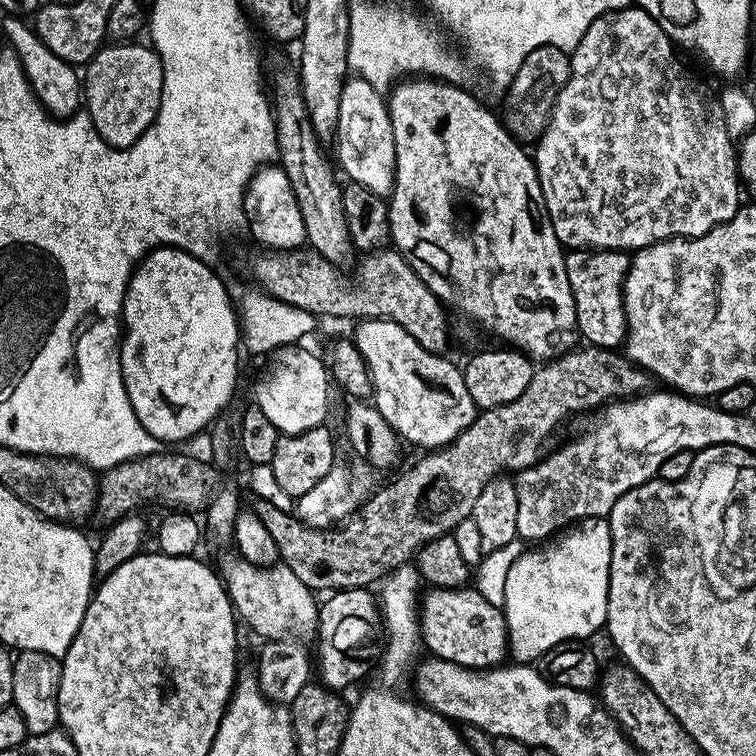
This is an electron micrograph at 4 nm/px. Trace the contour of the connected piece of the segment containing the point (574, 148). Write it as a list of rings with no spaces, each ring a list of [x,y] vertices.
[[[629,6],[617,12],[607,12],[594,22],[590,22],[590,30],[582,34],[582,42],[570,54],[568,65],[568,81],[560,87],[550,104],[548,123],[535,141],[534,163],[536,173],[542,186],[542,194],[546,202],[546,210],[550,222],[554,226],[554,234],[558,234],[561,244],[568,250],[635,250],[659,244],[662,240],[701,236],[714,226],[734,218],[734,214],[742,206],[742,185],[738,171],[738,152],[734,141],[726,130],[724,111],[717,93],[711,92],[706,85],[694,77],[688,76],[682,61],[676,57],[677,49],[672,39],[664,33],[662,26],[646,14],[646,10]]]

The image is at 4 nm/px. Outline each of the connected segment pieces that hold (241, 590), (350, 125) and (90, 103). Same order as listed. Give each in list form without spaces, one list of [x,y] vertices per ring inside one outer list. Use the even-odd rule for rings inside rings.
[[[233,558],[225,562],[222,579],[237,617],[243,623],[245,620],[265,641],[291,636],[316,636],[317,597],[313,589],[307,588],[295,576],[294,570],[290,570],[283,562],[277,562],[271,568],[259,568],[245,560]]]
[[[359,78],[345,80],[342,100],[338,102],[335,144],[335,163],[341,173],[344,171],[348,175],[347,179],[351,183],[366,186],[366,190],[374,190],[374,194],[385,198],[391,196],[396,181],[394,132],[390,126],[388,105],[381,89],[370,86],[370,82]]]
[[[116,42],[101,47],[82,76],[82,104],[97,134],[112,148],[128,148],[156,121],[162,98],[162,62],[147,43]]]

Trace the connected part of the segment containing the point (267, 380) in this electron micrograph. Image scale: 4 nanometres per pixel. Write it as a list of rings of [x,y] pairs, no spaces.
[[[289,346],[286,348],[277,348],[275,352],[271,353],[268,365],[264,368],[264,373],[256,380],[256,400],[254,400],[255,407],[262,410],[262,414],[266,414],[266,418],[270,418],[270,422],[274,422],[274,426],[281,434],[286,436],[293,436],[294,434],[302,434],[306,430],[314,430],[321,427],[325,423],[324,419],[328,416],[328,384],[330,388],[330,368],[327,363],[324,364],[311,352],[310,349],[304,348],[308,346]]]

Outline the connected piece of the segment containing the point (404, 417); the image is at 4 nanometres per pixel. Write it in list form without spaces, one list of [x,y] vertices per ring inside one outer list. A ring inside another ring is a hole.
[[[364,318],[357,324],[360,325],[356,328],[354,339],[372,374],[374,405],[401,441],[409,440],[410,443],[424,448],[420,450],[444,448],[448,441],[458,438],[458,434],[462,434],[462,430],[466,430],[470,422],[474,422],[478,409],[474,398],[470,398],[470,390],[466,390],[464,373],[459,367],[455,368],[450,361],[443,360],[443,355],[428,352],[410,333],[402,330],[402,326],[392,320]]]

